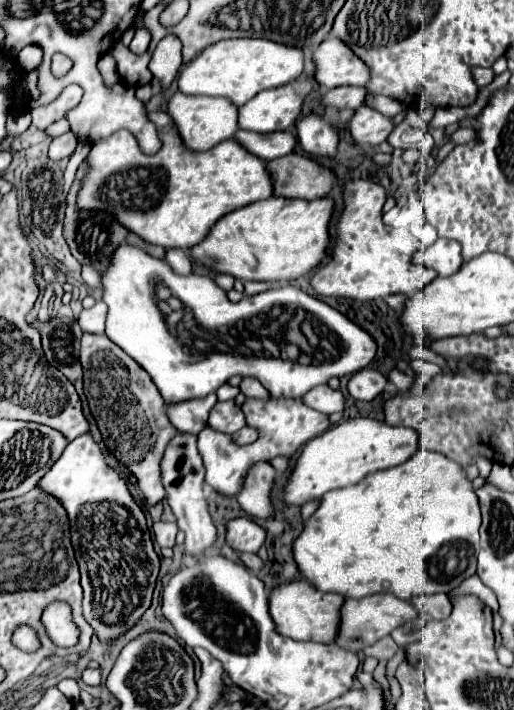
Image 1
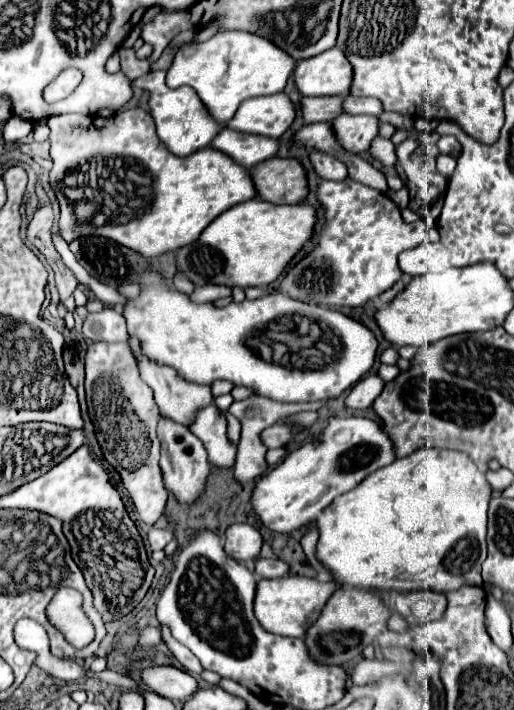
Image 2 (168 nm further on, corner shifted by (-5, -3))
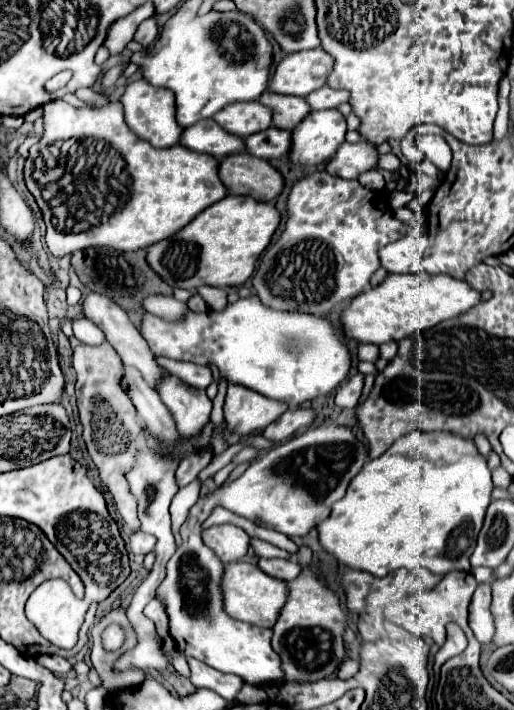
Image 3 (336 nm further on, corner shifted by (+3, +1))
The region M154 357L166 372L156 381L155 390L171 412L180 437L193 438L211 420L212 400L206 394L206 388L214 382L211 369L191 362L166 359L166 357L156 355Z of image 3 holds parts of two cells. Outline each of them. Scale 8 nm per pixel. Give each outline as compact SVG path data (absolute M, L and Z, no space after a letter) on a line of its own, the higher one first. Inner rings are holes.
M156 356L155 361L163 367L168 374L173 374L180 378L189 386L206 390L213 381L213 374L208 366L202 366L191 362L184 362L172 359L166 359L166 357Z
M168 373L160 376L154 387L171 412L180 437L195 437L211 420L212 400L206 390L189 386Z

